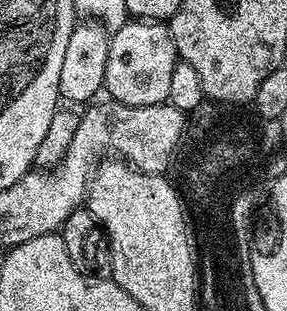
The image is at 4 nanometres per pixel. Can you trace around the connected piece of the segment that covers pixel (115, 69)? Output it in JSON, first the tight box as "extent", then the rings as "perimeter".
{"extent":[103,19,178,106],"perimeter":[[[129,19],[117,32],[111,33],[106,54],[106,74],[103,91],[109,92],[111,99],[117,104],[126,106],[154,106],[163,104],[170,94],[170,78],[174,74],[174,66],[178,63],[171,27],[164,22]]]}

